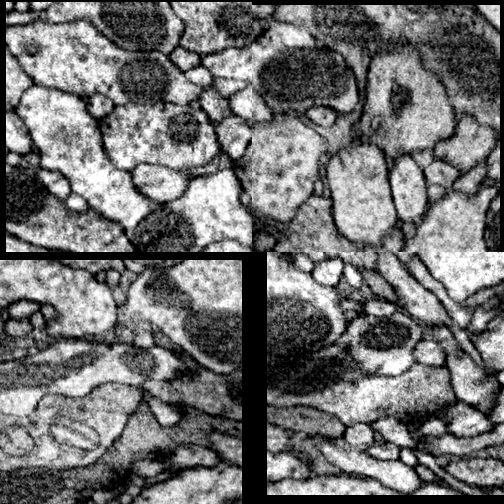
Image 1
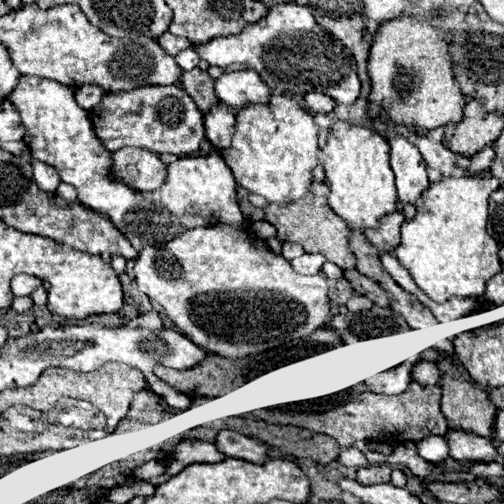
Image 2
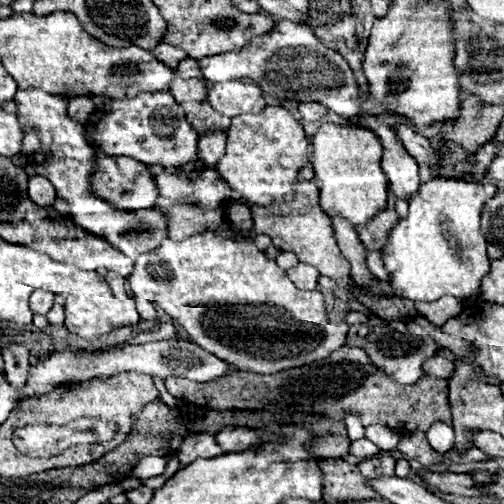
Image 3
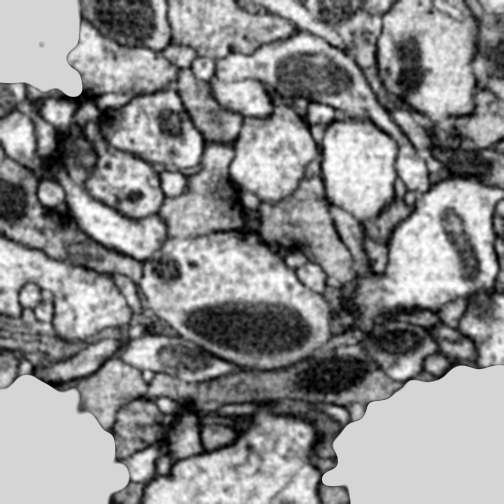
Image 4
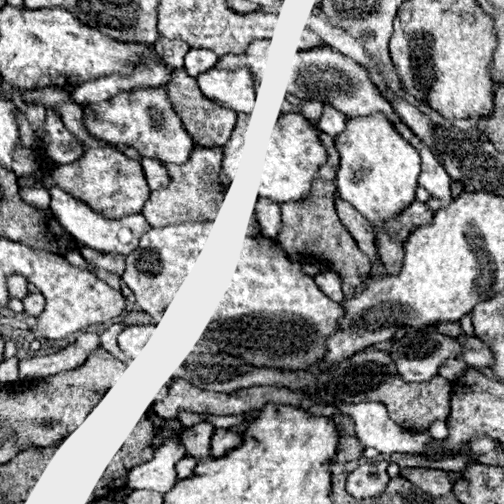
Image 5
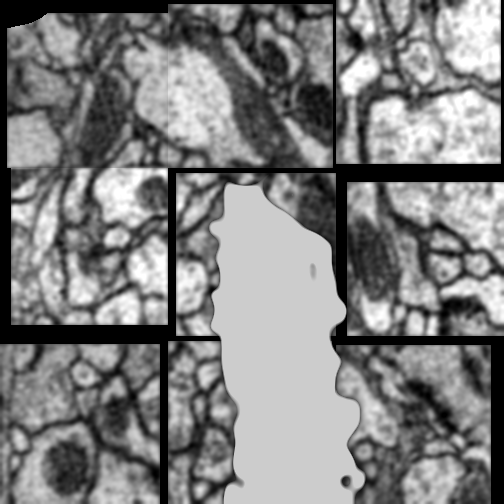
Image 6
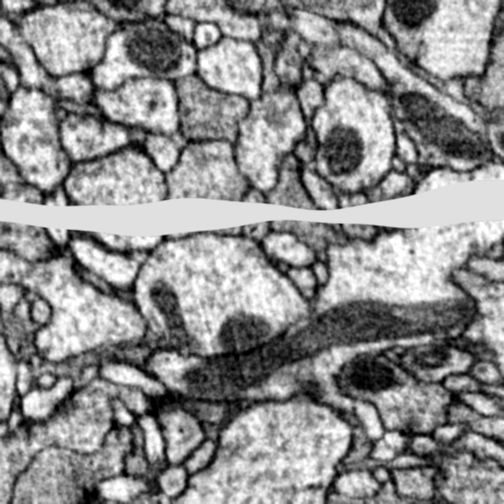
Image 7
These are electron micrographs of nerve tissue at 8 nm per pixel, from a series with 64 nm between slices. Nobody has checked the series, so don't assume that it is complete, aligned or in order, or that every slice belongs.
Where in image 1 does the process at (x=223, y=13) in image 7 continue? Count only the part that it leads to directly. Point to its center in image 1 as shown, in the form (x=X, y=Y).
(x=219, y=14)

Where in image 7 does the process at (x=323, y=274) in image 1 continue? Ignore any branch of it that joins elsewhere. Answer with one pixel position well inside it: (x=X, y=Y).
(x=304, y=279)

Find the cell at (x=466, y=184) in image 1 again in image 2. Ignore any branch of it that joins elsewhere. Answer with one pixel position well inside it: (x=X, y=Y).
(x=482, y=161)

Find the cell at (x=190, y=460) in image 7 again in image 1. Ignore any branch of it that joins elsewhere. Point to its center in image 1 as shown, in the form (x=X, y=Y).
(x=235, y=451)

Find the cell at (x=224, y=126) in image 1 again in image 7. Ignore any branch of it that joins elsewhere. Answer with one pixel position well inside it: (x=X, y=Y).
(x=207, y=174)

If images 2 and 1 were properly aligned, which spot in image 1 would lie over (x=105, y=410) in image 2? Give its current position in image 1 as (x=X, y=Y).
(x=99, y=429)

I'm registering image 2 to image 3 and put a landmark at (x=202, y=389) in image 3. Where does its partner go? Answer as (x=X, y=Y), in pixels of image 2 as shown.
(x=189, y=380)

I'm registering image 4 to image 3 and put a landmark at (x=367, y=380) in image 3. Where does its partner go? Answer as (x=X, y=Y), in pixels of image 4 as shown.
(x=357, y=378)

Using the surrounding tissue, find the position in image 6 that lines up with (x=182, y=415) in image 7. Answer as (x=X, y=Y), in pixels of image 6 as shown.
(x=414, y=277)

